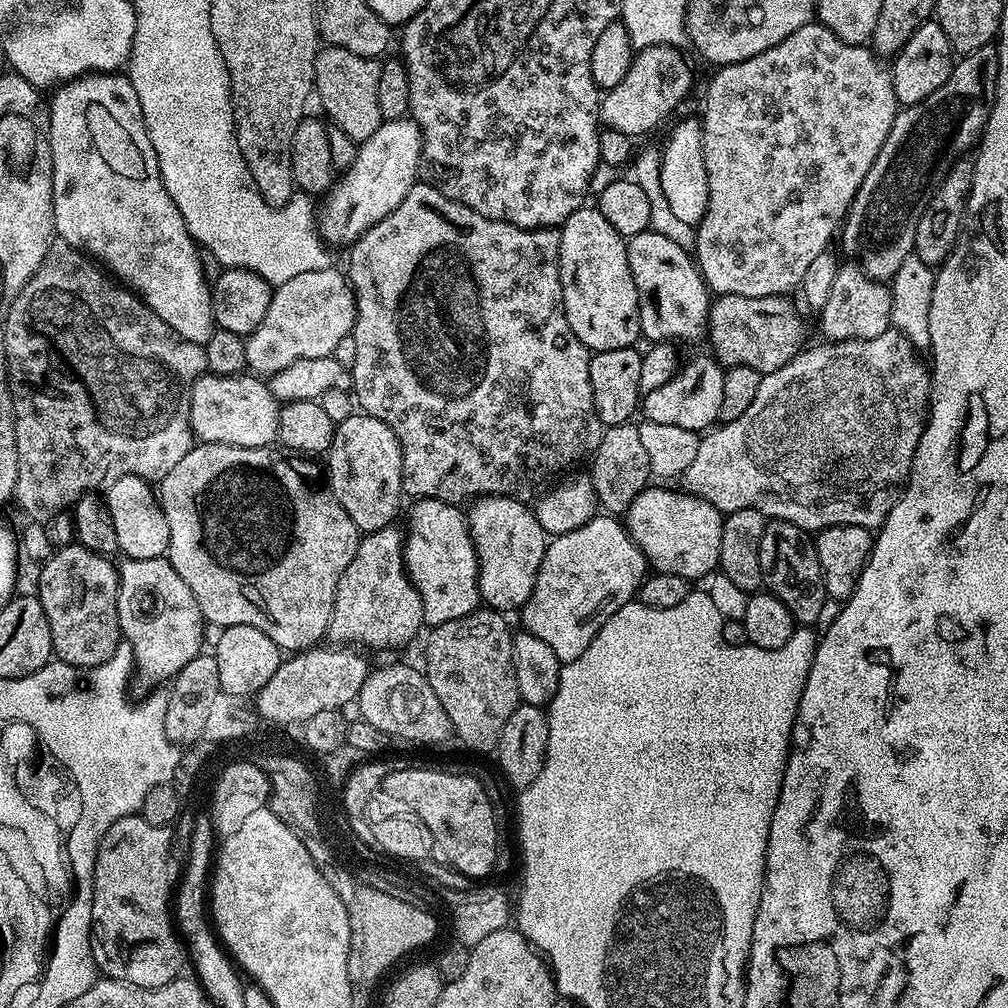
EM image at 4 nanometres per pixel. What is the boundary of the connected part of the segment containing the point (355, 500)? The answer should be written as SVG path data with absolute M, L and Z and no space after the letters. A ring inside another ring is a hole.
M353 414L346 422L336 425L332 444L326 453L326 484L334 498L350 514L350 522L361 533L377 532L389 527L400 508L402 497L402 450L394 430L373 416Z

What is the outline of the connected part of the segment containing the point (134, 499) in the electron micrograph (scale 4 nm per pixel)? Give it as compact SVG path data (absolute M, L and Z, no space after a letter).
M123 476L106 489L106 511L116 534L116 547L127 559L161 558L167 553L170 526L153 485L137 476Z

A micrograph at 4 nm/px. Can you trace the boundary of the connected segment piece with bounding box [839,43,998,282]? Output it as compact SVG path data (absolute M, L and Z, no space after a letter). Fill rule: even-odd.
M995 43L982 46L978 50L961 55L959 59L953 63L950 78L946 78L946 82L942 86L938 86L938 90L934 90L934 94L930 94L930 98L926 98L917 104L909 104L901 107L896 113L894 122L890 126L890 134L886 138L886 142L882 146L882 150L878 150L878 158L874 158L874 162L870 166L870 174L866 174L866 178L862 182L862 186L858 190L858 194L854 198L854 202L848 207L848 214L844 218L842 225L842 235L839 237L840 244L844 247L845 257L851 258L855 263L872 280L881 282L891 281L892 275L902 266L902 262L906 262L908 256L913 255L916 247L916 231L918 230L918 222L922 218L922 214L928 209L930 198L936 192L936 188L946 178L946 174L951 170L952 165L965 155L967 148L975 149L979 145L980 137L984 134L984 127L992 113L994 106L994 98L996 97L996 79L998 78L998 54L996 53Z

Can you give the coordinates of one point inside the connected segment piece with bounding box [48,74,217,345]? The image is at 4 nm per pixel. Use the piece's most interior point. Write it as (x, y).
(110, 203)

